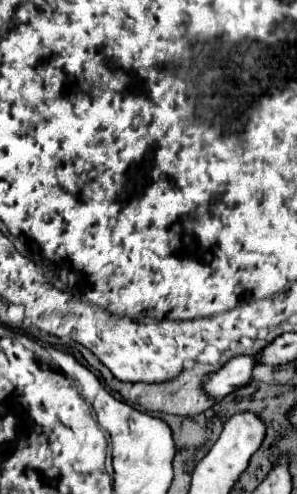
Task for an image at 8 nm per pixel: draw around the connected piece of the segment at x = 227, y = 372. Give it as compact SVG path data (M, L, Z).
M250 356L232 358L220 370L208 374L208 380L202 384L204 392L214 400L222 400L224 396L228 396L230 392L234 392L250 380L254 364L256 362Z

